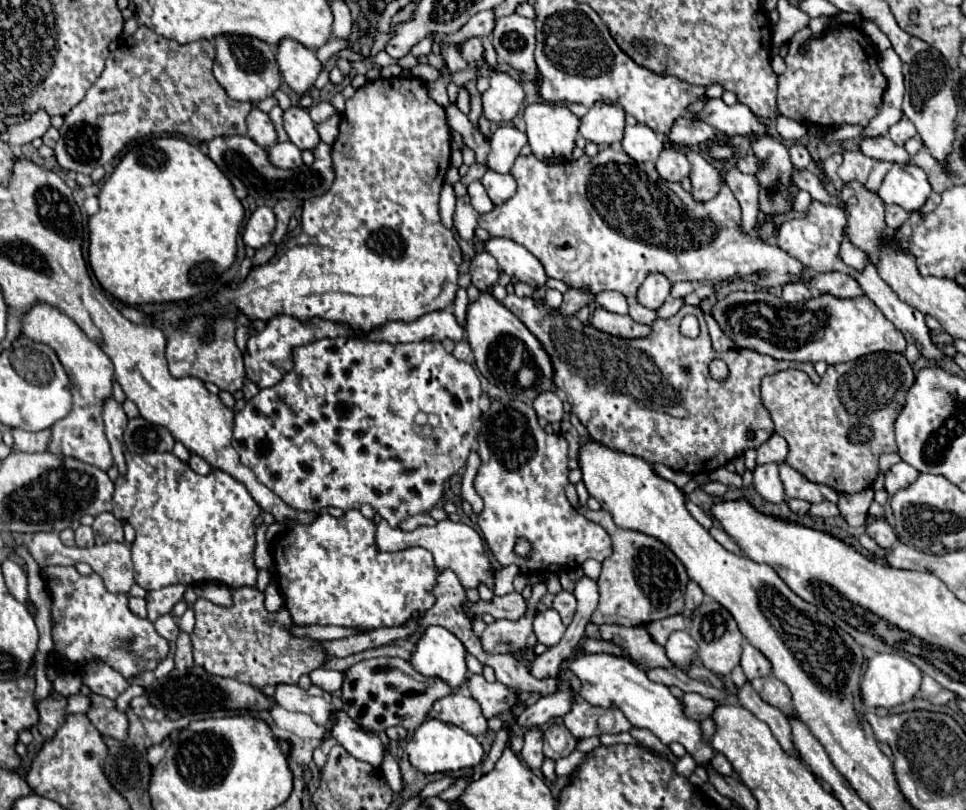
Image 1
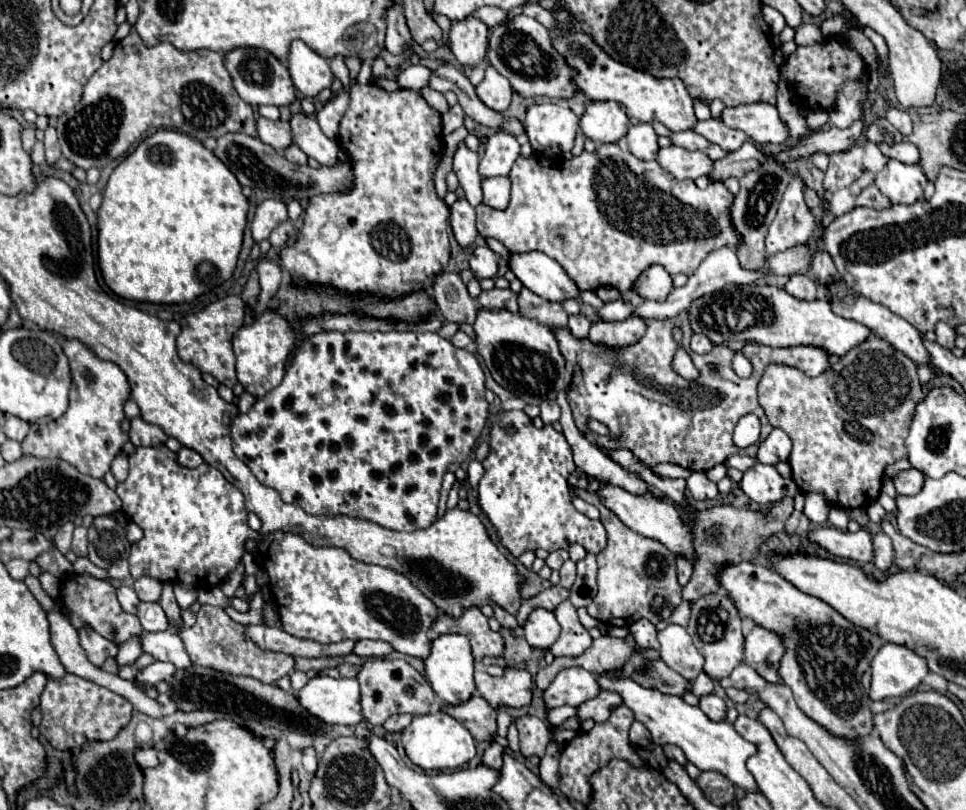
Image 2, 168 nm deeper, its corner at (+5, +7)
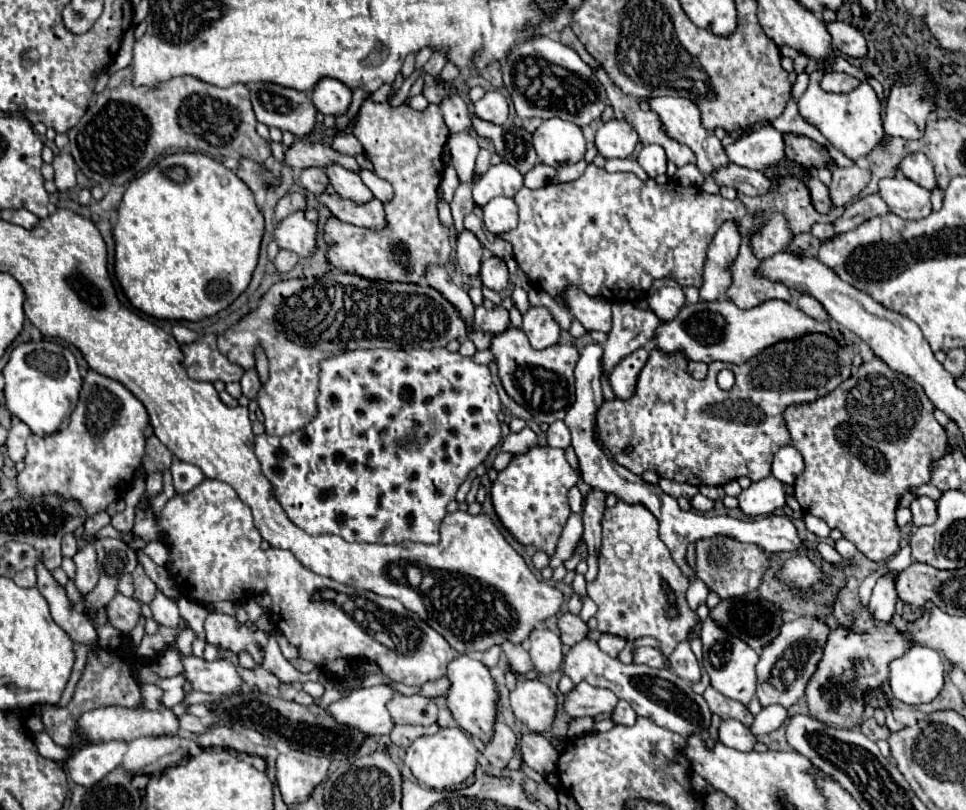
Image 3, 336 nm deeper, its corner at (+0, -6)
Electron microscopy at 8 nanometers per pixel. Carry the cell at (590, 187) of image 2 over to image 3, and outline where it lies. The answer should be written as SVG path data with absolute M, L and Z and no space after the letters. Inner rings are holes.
M590 163L576 181L550 181L540 189L522 187L514 201L520 215L518 227L496 235L496 239L504 239L512 245L514 259L528 275L530 283L536 289L550 293L554 299L564 285L574 283L586 295L600 297L610 303L638 303L646 297L652 281L664 277L674 279L680 287L700 287L706 251L718 227L728 219L742 219L746 215L746 209L738 199L730 201L722 195L708 195L700 187L682 187L680 183L676 183L674 191L668 183L658 183L654 179L642 181L634 173L608 173L594 163Z

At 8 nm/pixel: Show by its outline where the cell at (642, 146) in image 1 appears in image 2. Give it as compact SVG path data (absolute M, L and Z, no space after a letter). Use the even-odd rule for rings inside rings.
M637 124L631 126L627 132L627 142L629 150L639 158L639 160L657 160L657 134L651 124Z

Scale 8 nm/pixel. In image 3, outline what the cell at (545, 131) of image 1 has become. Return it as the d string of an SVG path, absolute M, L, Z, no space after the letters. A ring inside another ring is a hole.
M546 119L536 131L534 131L534 149L542 163L550 167L560 167L564 163L578 163L584 159L586 153L586 141L582 135L582 129L564 119Z

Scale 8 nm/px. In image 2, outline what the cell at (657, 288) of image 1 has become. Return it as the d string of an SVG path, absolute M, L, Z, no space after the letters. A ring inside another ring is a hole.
M651 266L639 276L639 280L635 282L633 288L641 298L651 298L651 300L663 302L669 296L669 292L673 290L673 280L663 266Z

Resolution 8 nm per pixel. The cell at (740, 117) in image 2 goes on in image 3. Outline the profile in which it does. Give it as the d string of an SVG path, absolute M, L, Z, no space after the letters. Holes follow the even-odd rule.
M784 133L784 153L790 161L804 167L826 167L832 163L828 151L822 145L796 133Z

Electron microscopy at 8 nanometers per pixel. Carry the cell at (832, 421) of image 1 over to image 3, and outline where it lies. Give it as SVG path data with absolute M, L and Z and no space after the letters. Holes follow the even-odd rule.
M874 357L862 363L852 377L840 383L832 393L816 401L788 405L788 409L784 409L784 421L792 445L802 453L806 463L804 473L794 483L794 497L804 513L824 519L830 529L840 529L844 537L872 561L884 561L894 555L900 541L900 531L894 521L898 499L908 487L930 481L930 461L944 455L948 439L944 427L934 419L934 405L924 389Z

